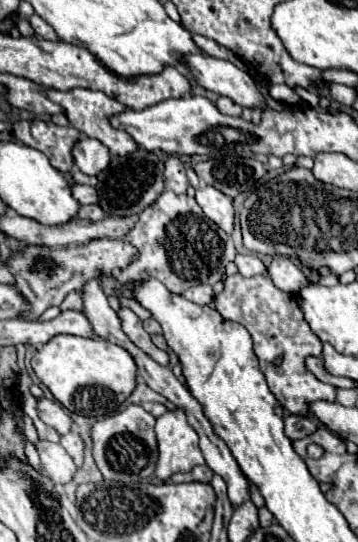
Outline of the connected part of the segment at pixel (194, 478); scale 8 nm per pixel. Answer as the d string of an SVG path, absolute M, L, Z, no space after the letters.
M197 466L187 474L173 474L171 482L211 482L213 472L207 466Z

